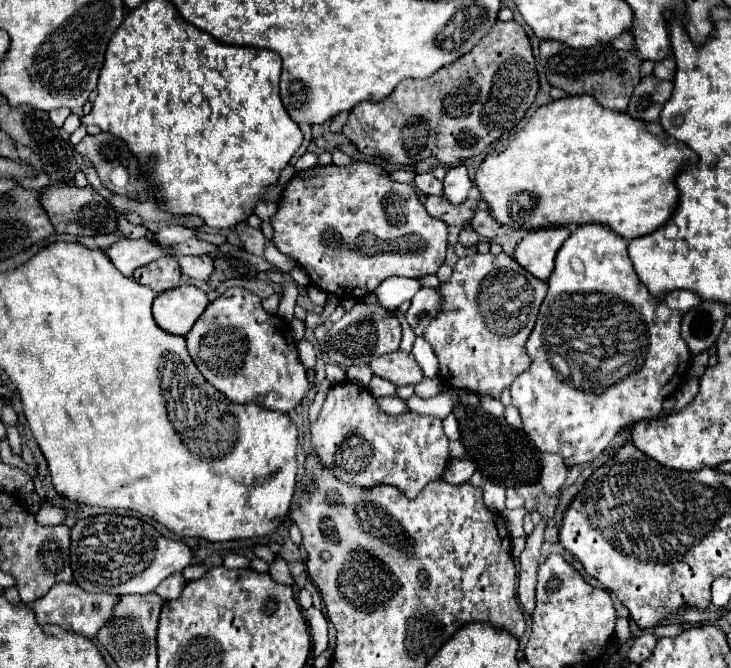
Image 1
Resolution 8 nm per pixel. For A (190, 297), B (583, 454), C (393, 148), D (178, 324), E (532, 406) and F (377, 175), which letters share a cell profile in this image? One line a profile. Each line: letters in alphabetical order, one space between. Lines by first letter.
A D
B E
C
F

